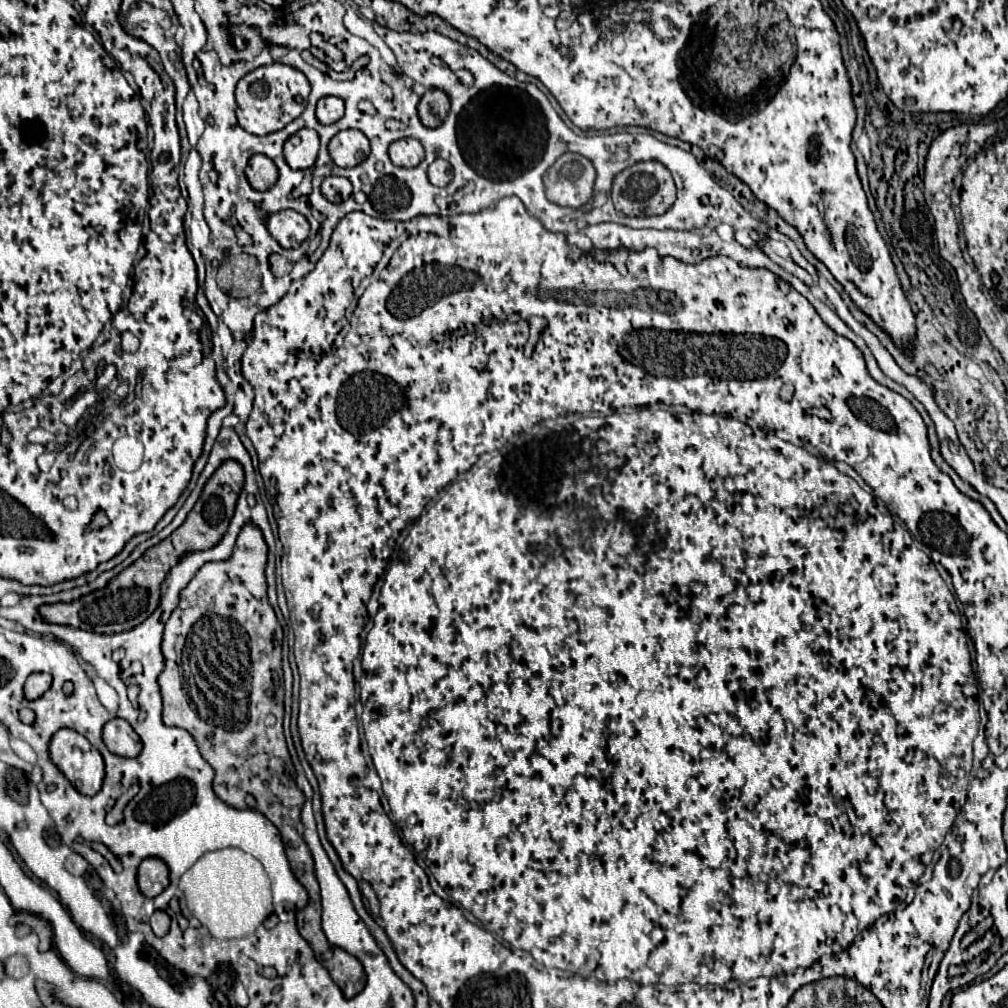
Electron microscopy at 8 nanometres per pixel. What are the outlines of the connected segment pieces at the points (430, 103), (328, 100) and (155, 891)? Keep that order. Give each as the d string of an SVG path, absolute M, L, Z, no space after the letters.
M440 88L426 90L418 104L418 116L422 124L428 128L436 128L438 124L442 124L444 118L448 116L448 110L450 110L450 98Z
M324 96L318 100L316 118L320 124L334 124L344 116L344 100L336 96Z
M146 858L142 860L140 868L138 868L138 886L140 892L148 898L158 896L160 892L164 892L170 884L170 872L168 866L160 860L160 858Z

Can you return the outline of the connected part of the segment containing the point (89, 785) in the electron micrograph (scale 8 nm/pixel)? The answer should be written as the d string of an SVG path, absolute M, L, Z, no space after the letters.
M70 728L58 730L50 740L50 758L78 792L86 796L100 792L104 780L104 760L80 732Z

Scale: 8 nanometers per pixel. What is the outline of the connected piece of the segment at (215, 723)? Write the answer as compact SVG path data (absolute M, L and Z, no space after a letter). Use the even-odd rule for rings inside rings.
M246 524L246 528L242 528L236 540L232 558L224 562L204 564L198 570L198 574L192 578L192 582L182 590L180 604L172 612L170 620L166 622L164 640L162 640L162 654L166 658L166 666L158 678L162 702L164 702L162 720L166 726L184 728L194 736L204 760L216 772L214 792L220 800L224 800L232 808L242 810L246 808L246 802L244 802L246 796L252 794L256 798L256 810L262 812L280 830L286 856L290 860L290 868L294 870L296 878L308 892L308 904L296 914L298 932L310 944L316 958L328 968L332 980L342 988L344 996L352 998L358 992L362 992L362 988L366 986L364 968L352 954L348 954L338 946L332 946L326 940L320 926L322 908L320 908L318 882L314 878L314 860L304 838L296 832L296 822L300 820L304 794L298 790L294 782L294 768L292 768L292 760L290 760L284 732L282 732L282 714L284 714L282 662L280 662L282 628L266 596L266 576L264 576L266 554L268 554L268 548L266 548L266 542L262 540L262 532L258 532L258 528L254 528L252 524ZM214 618L220 618L222 622L214 626Z

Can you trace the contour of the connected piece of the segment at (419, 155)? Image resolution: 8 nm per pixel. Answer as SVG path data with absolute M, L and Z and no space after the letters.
M402 138L390 144L390 160L402 168L414 168L424 158L424 148L416 138Z

